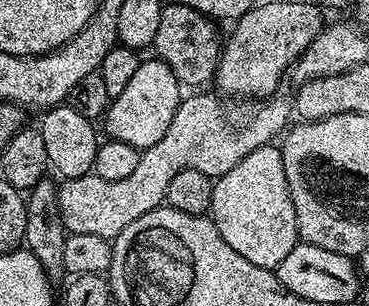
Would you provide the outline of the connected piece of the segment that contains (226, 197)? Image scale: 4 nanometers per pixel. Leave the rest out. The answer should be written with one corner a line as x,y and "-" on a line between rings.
274,142
260,146
252,150
252,154
240,158
240,162
236,162
236,166
228,170
228,174
217,177
214,180
208,215
213,220
216,230
220,230
220,238
224,238
224,242
228,242
228,246
232,246
236,254
248,258
252,266
277,270
280,262
284,262
284,258
288,258
288,254
292,254
294,247
300,243
296,226
296,206
292,206
288,178
284,178
281,147

